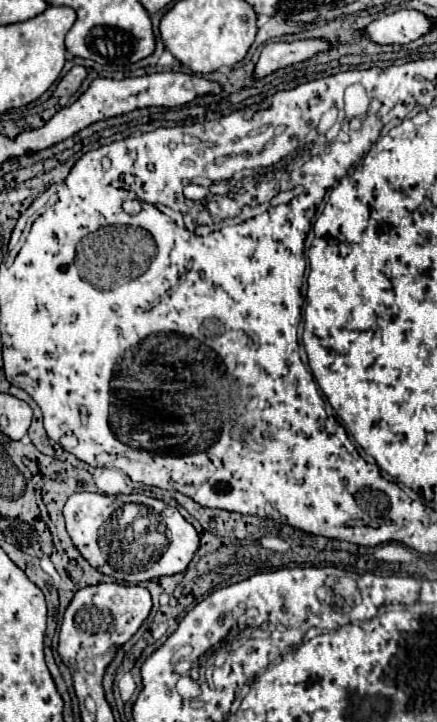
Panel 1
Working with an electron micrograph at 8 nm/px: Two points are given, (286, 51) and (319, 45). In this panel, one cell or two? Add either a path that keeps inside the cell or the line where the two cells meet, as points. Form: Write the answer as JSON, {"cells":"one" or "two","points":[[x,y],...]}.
{"cells":"one","points":[[287,49]]}

